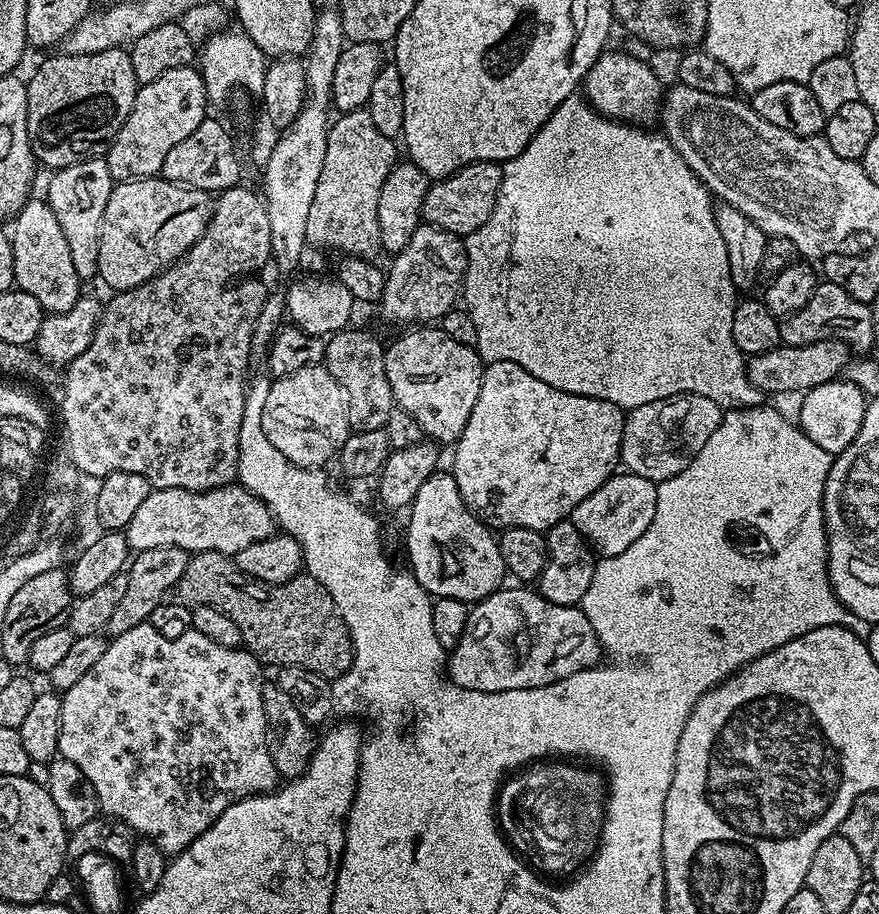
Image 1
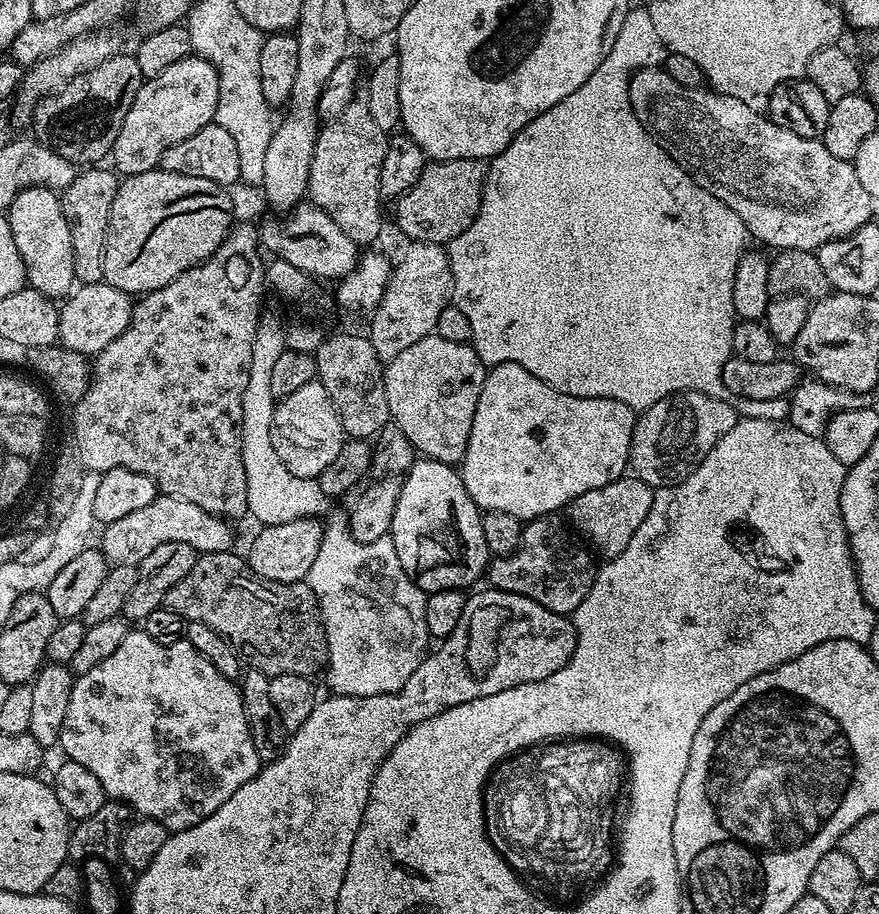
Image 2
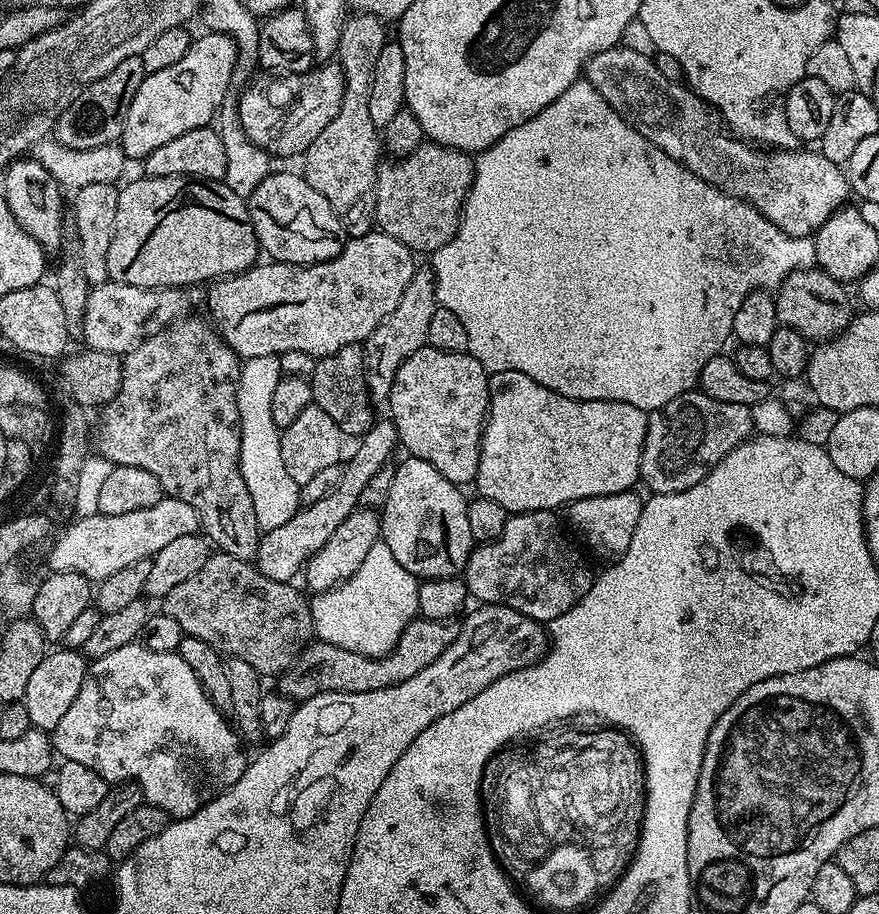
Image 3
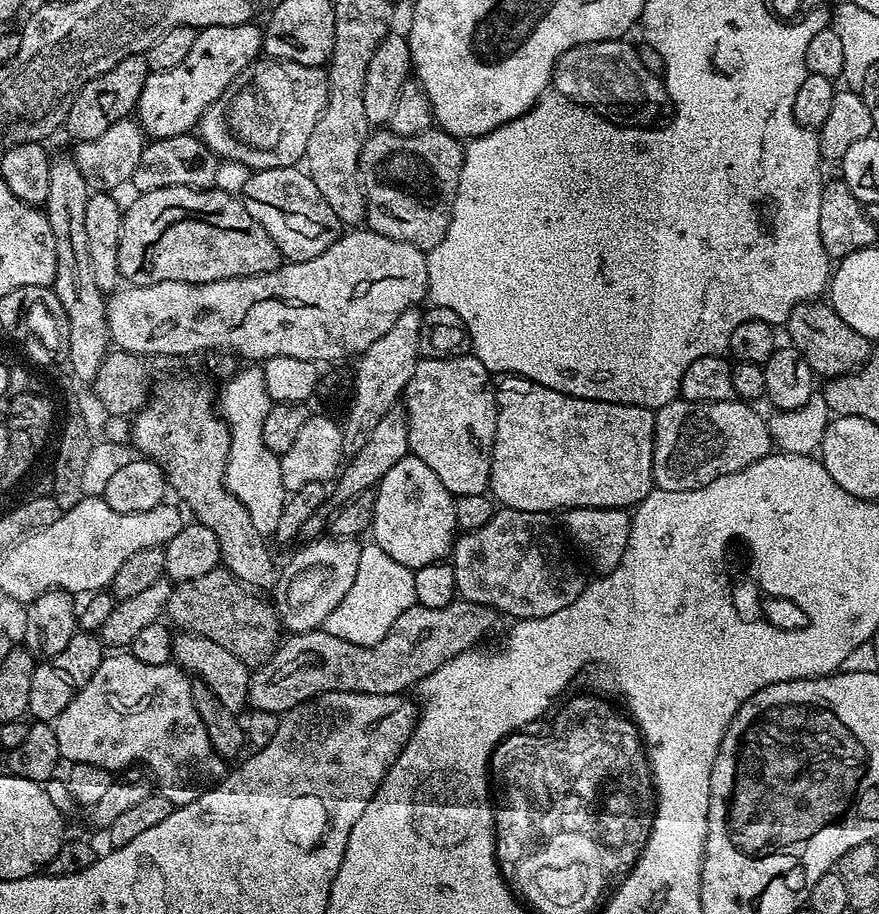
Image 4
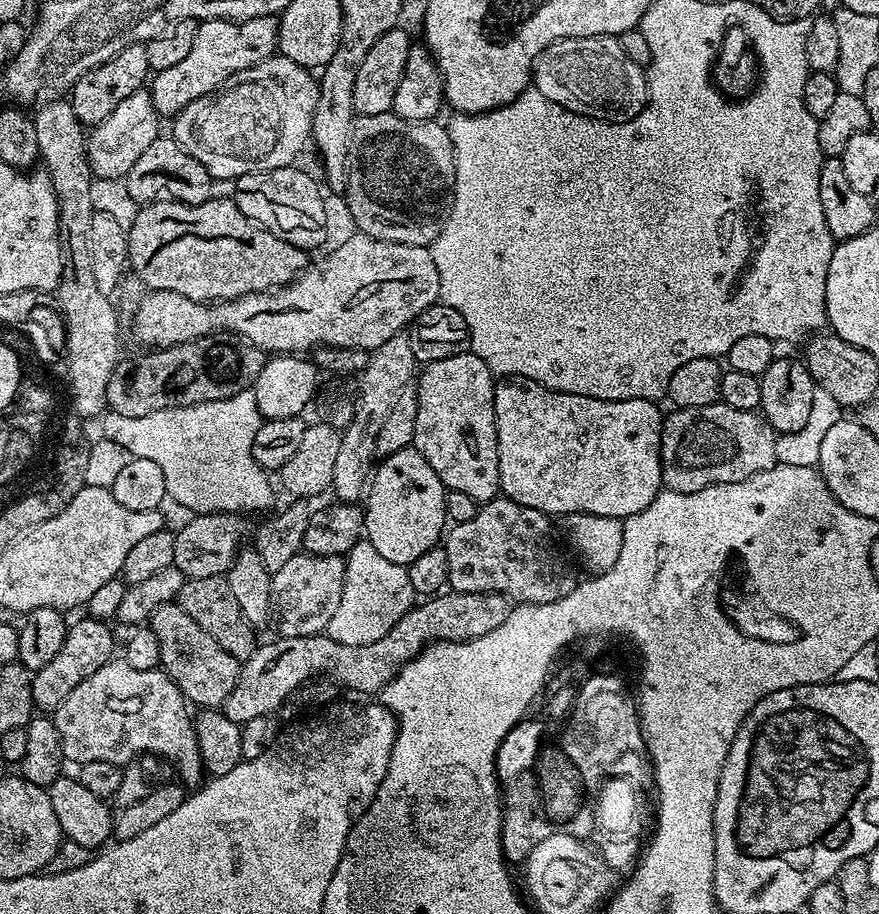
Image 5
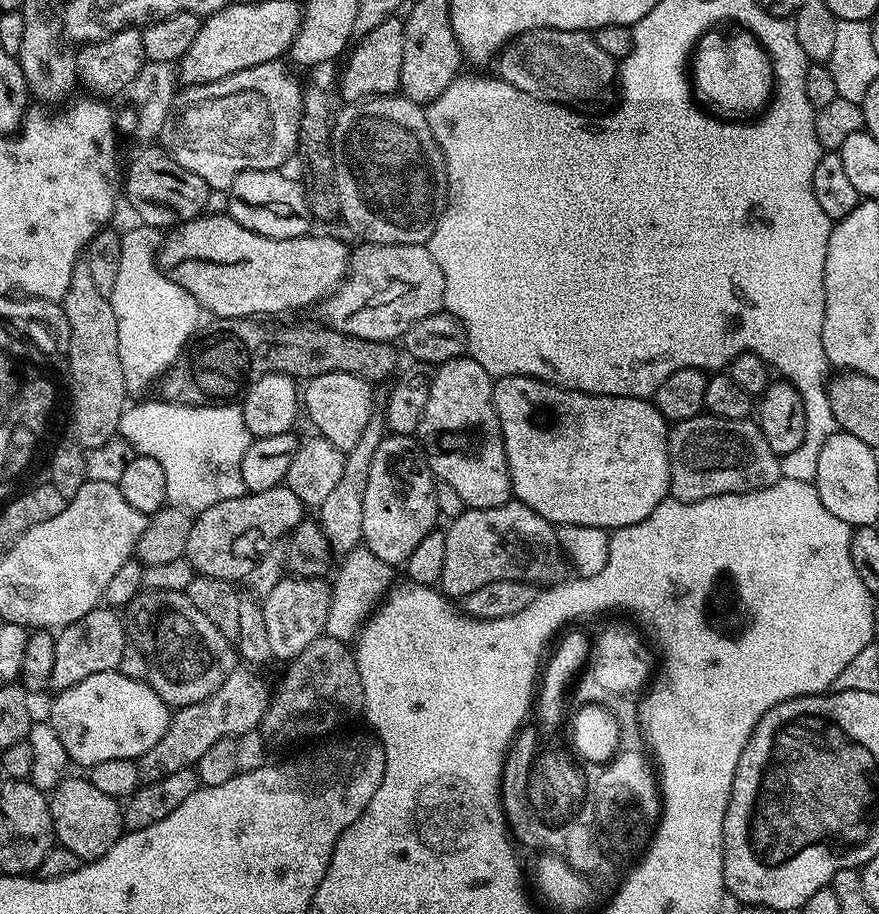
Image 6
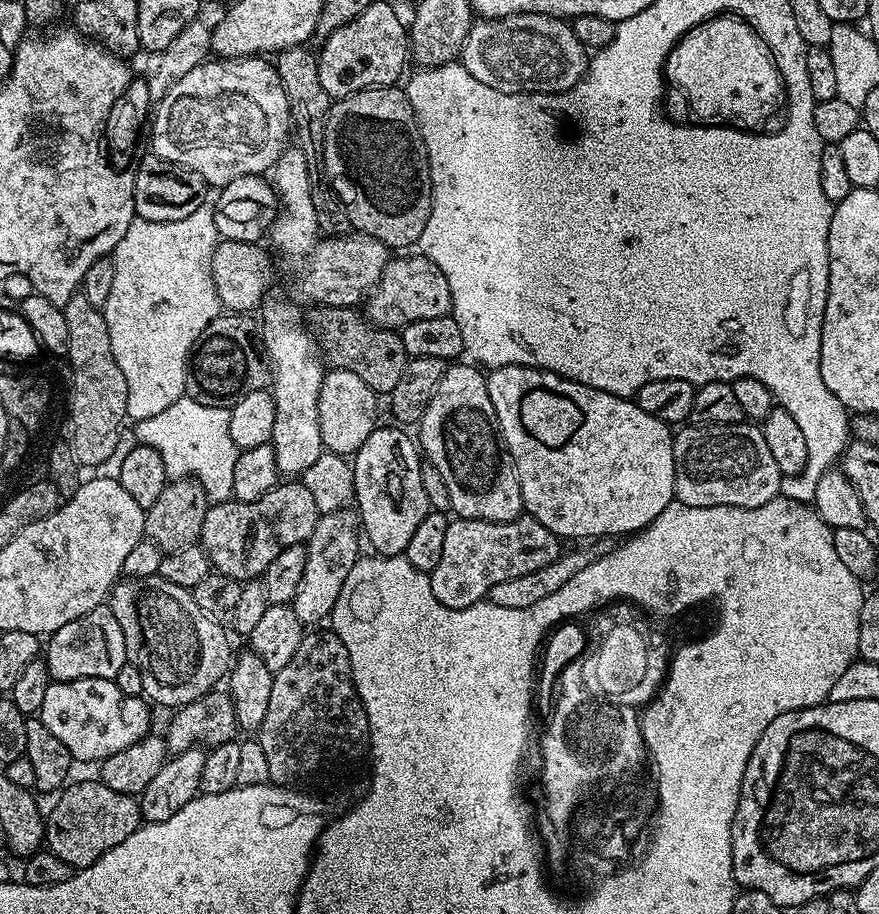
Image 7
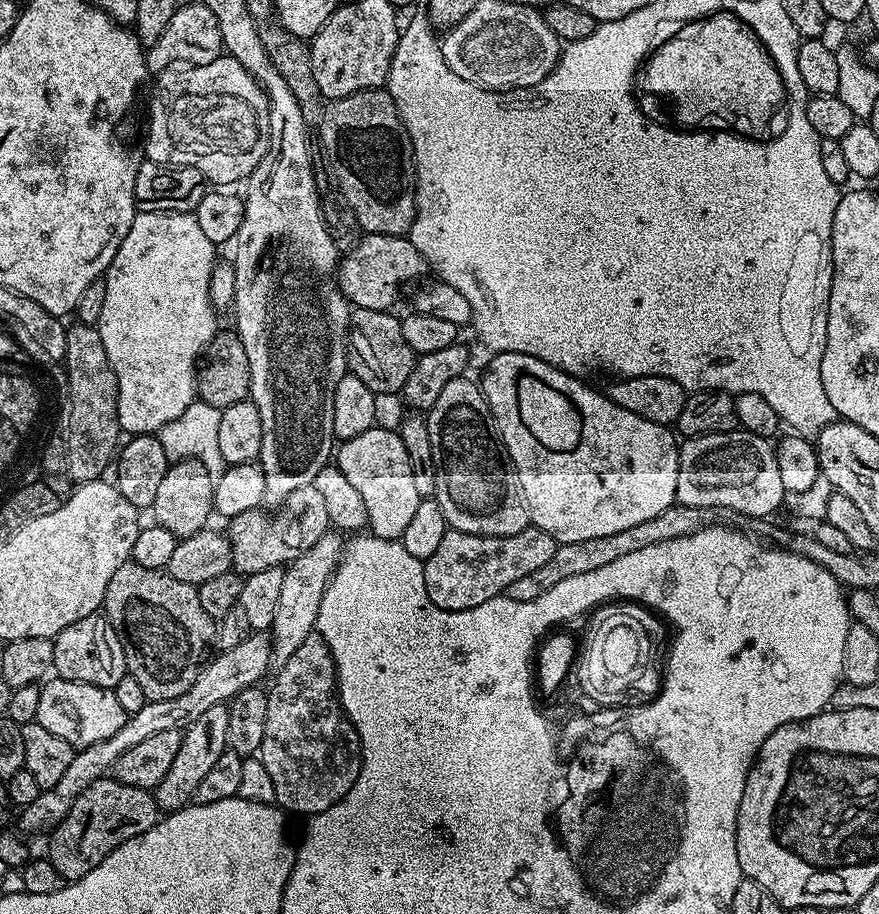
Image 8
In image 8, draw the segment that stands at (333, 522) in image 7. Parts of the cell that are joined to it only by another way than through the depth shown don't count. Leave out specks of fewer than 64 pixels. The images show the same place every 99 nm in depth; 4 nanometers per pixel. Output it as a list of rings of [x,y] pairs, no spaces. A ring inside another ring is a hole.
[[[329,530],[326,534],[322,534],[322,538],[318,538],[318,542],[314,542],[314,546],[310,546],[310,550],[306,550],[284,568],[282,592],[270,627],[273,665],[283,666],[290,658],[290,654],[294,654],[294,650],[298,650],[302,642],[306,642],[308,635],[316,631],[318,606],[322,606],[322,594],[326,594],[326,586],[340,564],[344,545],[341,533]]]

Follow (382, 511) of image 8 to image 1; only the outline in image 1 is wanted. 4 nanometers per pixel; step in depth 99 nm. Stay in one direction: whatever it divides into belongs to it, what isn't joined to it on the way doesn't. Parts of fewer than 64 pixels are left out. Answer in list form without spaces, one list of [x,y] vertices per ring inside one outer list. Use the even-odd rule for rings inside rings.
[[[437,470],[430,478],[426,478],[426,482],[422,482],[419,487],[418,494],[414,494],[406,515],[408,529],[404,532],[404,548],[408,551],[408,564],[412,567],[410,575],[428,591],[429,596],[475,602],[485,600],[505,583],[506,569],[497,537],[489,525],[468,509],[451,471]]]

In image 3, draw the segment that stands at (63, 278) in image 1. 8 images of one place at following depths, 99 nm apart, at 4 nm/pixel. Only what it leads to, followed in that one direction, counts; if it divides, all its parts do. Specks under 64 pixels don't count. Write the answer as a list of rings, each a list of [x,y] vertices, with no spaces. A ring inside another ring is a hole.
[[[35,158],[13,160],[3,175],[2,198],[10,206],[10,212],[14,214],[22,230],[26,230],[26,234],[30,234],[30,238],[34,238],[34,242],[38,242],[38,246],[42,246],[45,253],[59,253],[66,227],[66,196],[58,181]]]

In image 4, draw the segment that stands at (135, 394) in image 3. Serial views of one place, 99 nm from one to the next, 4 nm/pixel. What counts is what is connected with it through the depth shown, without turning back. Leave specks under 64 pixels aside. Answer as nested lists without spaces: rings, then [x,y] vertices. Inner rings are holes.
[[[176,380],[162,385],[157,392],[155,389],[130,424],[131,447],[164,471],[169,489],[174,496],[176,492],[175,499],[196,515],[195,523],[214,530],[223,567],[249,590],[272,590],[278,579],[278,564],[276,568],[260,537],[261,529],[250,518],[246,506],[224,485],[231,441],[228,424],[214,407],[214,392],[212,396],[210,389],[192,380]]]

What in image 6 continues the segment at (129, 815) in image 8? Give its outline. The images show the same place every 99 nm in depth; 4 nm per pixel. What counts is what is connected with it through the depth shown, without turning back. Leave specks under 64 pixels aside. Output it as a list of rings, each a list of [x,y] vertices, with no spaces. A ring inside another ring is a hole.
[[[65,778],[48,796],[52,825],[56,835],[55,843],[61,848],[78,854],[82,862],[97,860],[114,842],[124,835],[124,810],[121,801],[110,794],[102,794],[88,779]]]

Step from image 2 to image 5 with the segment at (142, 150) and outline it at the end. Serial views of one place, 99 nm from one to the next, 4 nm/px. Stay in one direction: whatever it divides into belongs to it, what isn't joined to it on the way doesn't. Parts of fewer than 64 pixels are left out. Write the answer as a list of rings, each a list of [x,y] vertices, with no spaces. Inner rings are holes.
[[[263,16],[262,18],[250,18],[249,20],[201,20],[196,25],[194,34],[194,46],[190,46],[190,54],[182,58],[167,70],[155,73],[150,80],[152,101],[161,117],[174,118],[190,102],[194,102],[203,96],[213,95],[221,86],[227,84],[229,78],[254,66],[263,60],[269,60],[277,51],[276,39],[278,38],[278,20],[276,16]]]

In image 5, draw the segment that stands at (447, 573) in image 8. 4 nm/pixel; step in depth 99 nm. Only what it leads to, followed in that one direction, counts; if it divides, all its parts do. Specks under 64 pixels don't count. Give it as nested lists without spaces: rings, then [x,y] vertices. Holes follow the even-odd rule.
[[[497,498],[481,503],[476,509],[474,518],[461,524],[452,524],[443,537],[442,547],[446,550],[446,566],[448,567],[447,587],[453,592],[466,594],[497,592],[517,605],[558,602],[558,598],[566,598],[566,594],[570,594],[570,590],[576,588],[578,575],[576,576],[577,569],[562,551],[558,540],[556,545],[555,539],[557,540],[554,535],[553,521],[543,512],[534,510],[530,506],[522,506],[507,498]]]

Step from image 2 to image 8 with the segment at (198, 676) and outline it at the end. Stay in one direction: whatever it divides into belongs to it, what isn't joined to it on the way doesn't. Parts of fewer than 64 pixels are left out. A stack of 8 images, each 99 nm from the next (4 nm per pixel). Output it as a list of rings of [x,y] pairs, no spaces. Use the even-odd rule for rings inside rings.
[[[52,678],[40,688],[35,723],[46,726],[50,734],[63,738],[65,742],[70,742],[72,748],[79,750],[94,742],[102,742],[105,738],[111,738],[115,732],[122,730],[129,715],[129,712],[122,710],[122,705],[118,702],[113,689]]]

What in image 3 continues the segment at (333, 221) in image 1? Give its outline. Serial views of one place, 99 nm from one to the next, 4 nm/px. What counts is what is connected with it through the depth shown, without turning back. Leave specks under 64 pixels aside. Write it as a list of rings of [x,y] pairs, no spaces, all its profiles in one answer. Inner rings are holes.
[[[356,12],[344,21],[338,53],[338,63],[344,72],[342,110],[334,114],[334,122],[330,122],[330,126],[326,126],[326,130],[322,130],[318,138],[314,138],[314,142],[302,156],[304,180],[310,182],[310,186],[314,186],[314,190],[318,190],[322,198],[326,198],[326,202],[330,202],[334,214],[338,214],[349,237],[366,235],[373,231],[376,222],[376,173],[379,172],[382,163],[382,132],[370,119],[370,86],[374,82],[374,66],[378,62],[378,54],[382,54],[382,46],[386,43],[384,28],[385,21],[365,12]]]

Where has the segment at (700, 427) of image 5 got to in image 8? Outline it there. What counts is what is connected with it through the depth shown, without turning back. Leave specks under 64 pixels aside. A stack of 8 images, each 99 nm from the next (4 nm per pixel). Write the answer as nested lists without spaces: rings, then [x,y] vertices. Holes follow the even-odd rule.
[[[743,430],[706,434],[685,439],[679,445],[679,450],[677,504],[699,508],[729,508],[739,516],[749,518],[768,518],[771,512],[781,511],[786,493],[778,471],[775,447],[765,437],[755,436]]]

